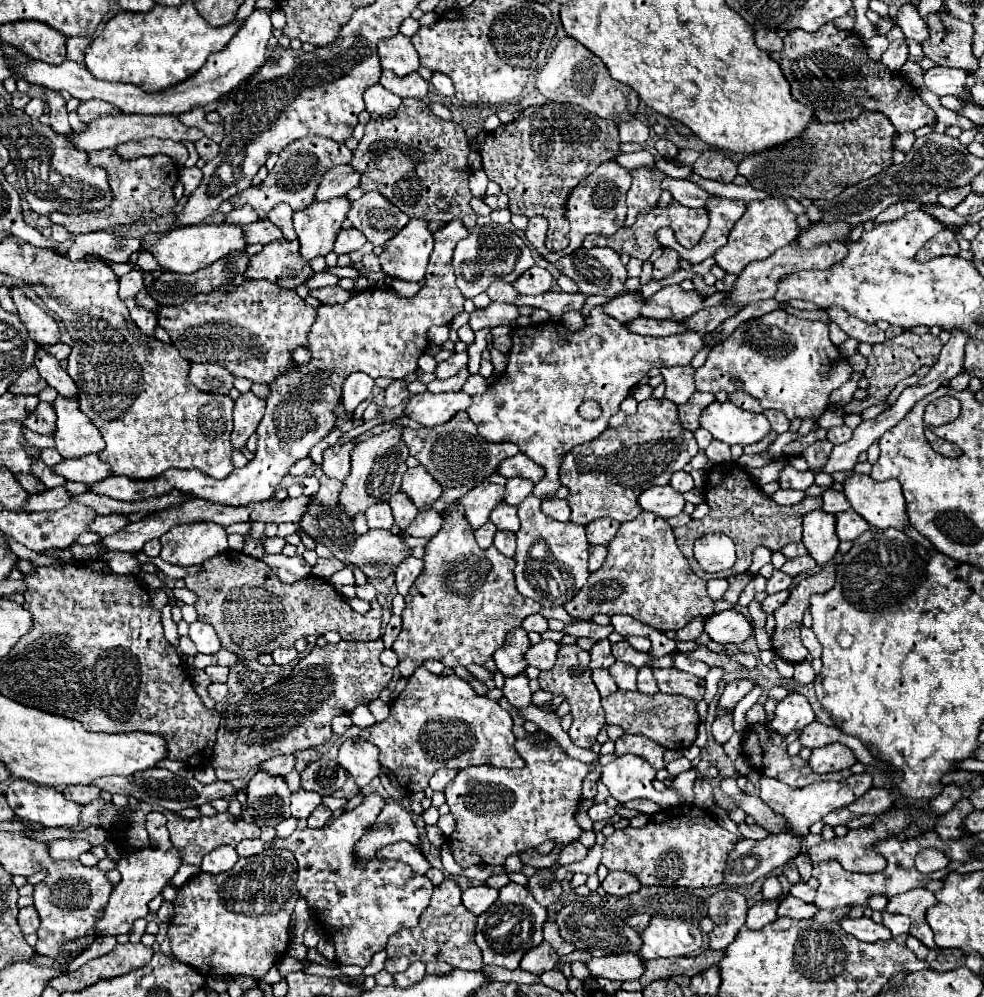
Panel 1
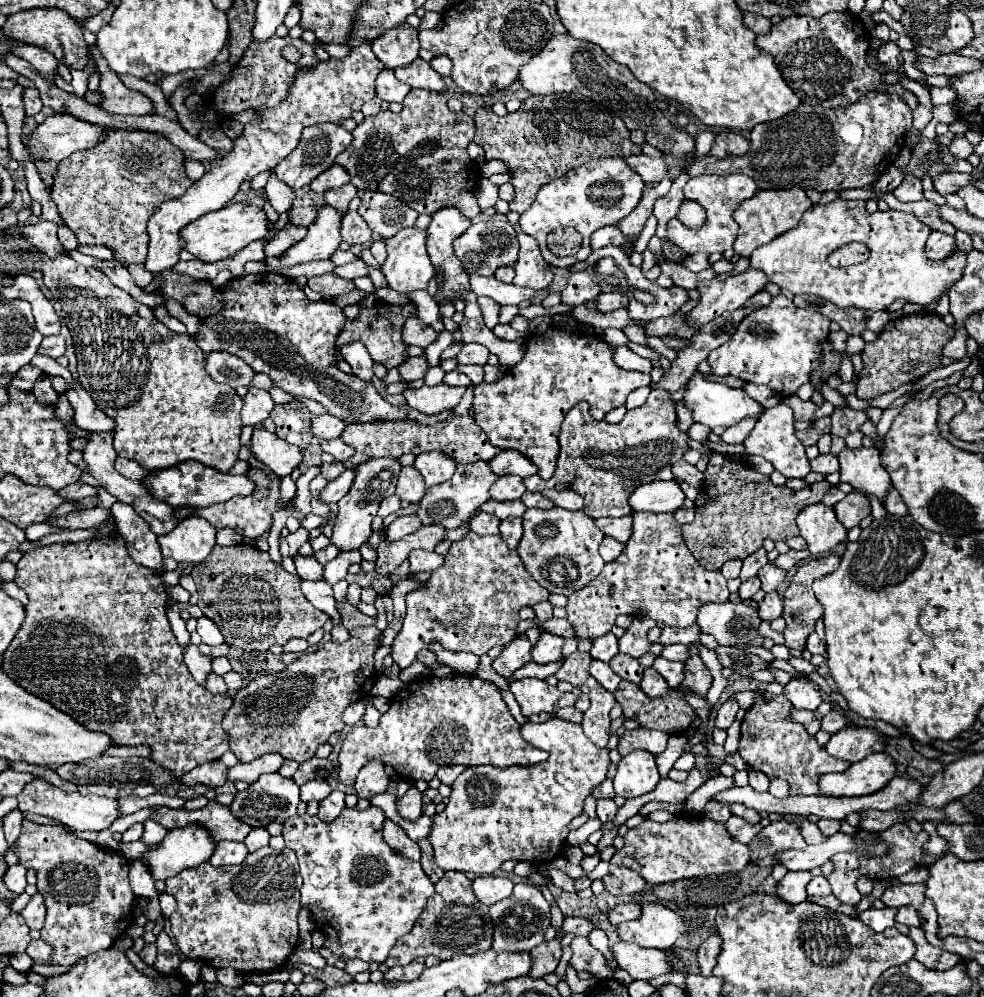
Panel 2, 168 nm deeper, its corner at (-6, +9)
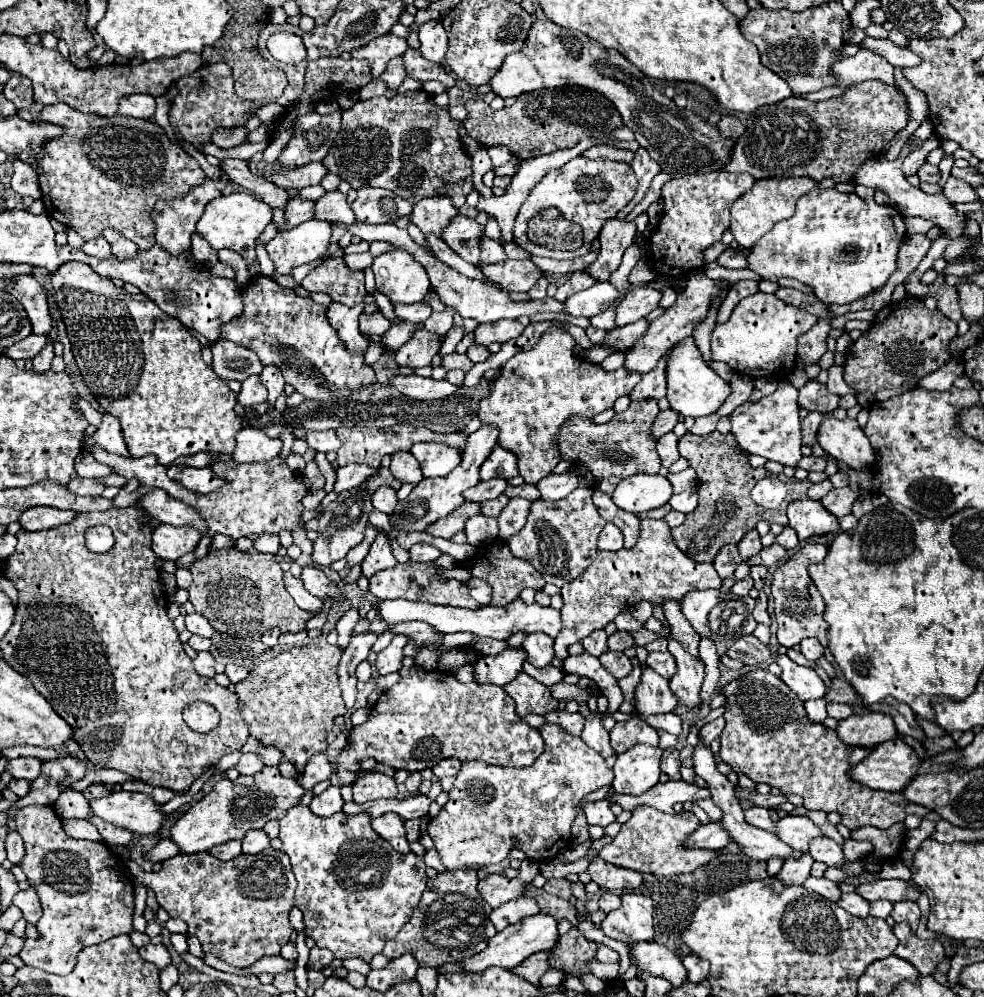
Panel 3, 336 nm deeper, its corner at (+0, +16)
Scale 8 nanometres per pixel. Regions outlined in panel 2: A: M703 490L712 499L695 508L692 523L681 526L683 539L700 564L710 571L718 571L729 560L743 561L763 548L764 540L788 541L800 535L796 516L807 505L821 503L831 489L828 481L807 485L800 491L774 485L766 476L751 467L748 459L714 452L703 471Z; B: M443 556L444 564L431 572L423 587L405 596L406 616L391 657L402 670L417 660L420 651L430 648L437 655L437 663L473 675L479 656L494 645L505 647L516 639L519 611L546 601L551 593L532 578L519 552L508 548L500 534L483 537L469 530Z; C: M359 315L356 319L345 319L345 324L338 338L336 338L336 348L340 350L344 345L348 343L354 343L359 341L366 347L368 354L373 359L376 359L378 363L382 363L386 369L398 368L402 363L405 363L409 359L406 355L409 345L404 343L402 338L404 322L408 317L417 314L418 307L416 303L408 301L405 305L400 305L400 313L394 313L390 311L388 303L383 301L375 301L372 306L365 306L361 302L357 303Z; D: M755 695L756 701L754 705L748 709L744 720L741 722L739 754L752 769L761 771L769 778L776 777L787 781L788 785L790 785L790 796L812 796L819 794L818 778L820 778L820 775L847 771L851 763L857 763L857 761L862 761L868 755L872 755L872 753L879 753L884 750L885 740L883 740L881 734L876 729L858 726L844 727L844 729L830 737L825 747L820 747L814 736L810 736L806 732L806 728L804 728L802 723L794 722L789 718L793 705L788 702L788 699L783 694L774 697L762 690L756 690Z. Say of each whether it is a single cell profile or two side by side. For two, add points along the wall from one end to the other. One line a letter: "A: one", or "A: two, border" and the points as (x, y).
A: one
B: two, border (430, 647), (436, 641), (448, 651), (467, 651), (478, 656)
C: one
D: two, border (825, 747), (824, 749), (829, 754), (849, 764)

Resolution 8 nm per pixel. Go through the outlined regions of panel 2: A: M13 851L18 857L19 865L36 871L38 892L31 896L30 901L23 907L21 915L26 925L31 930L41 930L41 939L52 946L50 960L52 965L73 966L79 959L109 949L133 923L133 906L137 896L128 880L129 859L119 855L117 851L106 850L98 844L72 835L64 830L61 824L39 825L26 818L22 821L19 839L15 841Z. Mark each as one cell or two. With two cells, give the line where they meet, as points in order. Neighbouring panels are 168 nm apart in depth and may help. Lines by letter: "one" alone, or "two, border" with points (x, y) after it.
A: two, border (38, 891), (43, 898), (46, 910), (41, 930)

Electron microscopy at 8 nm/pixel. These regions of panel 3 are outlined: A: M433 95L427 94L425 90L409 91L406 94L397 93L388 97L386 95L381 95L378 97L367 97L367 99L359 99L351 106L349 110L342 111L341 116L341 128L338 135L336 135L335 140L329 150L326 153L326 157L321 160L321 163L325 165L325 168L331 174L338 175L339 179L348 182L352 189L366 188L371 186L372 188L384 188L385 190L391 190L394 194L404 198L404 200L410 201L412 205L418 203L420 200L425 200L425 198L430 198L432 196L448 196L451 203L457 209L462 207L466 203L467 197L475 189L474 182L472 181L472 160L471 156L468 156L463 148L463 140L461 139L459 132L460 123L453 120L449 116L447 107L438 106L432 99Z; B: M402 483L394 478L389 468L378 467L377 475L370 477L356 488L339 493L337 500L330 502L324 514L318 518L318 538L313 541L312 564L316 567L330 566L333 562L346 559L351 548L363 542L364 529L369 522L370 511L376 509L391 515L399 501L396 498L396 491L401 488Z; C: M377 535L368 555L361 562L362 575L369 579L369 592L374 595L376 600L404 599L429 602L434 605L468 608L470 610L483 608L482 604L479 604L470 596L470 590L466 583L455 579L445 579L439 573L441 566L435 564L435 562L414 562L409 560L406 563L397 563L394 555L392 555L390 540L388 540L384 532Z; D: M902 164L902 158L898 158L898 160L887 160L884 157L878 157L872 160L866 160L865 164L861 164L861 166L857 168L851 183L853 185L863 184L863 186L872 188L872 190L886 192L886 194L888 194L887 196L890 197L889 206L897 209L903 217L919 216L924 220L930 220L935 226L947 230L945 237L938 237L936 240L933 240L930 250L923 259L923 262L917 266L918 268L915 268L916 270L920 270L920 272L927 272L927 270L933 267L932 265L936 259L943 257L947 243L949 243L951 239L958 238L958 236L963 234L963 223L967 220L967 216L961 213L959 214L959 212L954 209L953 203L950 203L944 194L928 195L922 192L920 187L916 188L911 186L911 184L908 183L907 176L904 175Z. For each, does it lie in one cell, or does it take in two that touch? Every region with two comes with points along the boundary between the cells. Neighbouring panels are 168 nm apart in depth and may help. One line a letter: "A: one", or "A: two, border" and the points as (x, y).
A: one
B: two, border (395, 491), (388, 485), (378, 487), (370, 496), (373, 508)
C: two, border (396, 562), (392, 567), (376, 572), (369, 579)
D: one

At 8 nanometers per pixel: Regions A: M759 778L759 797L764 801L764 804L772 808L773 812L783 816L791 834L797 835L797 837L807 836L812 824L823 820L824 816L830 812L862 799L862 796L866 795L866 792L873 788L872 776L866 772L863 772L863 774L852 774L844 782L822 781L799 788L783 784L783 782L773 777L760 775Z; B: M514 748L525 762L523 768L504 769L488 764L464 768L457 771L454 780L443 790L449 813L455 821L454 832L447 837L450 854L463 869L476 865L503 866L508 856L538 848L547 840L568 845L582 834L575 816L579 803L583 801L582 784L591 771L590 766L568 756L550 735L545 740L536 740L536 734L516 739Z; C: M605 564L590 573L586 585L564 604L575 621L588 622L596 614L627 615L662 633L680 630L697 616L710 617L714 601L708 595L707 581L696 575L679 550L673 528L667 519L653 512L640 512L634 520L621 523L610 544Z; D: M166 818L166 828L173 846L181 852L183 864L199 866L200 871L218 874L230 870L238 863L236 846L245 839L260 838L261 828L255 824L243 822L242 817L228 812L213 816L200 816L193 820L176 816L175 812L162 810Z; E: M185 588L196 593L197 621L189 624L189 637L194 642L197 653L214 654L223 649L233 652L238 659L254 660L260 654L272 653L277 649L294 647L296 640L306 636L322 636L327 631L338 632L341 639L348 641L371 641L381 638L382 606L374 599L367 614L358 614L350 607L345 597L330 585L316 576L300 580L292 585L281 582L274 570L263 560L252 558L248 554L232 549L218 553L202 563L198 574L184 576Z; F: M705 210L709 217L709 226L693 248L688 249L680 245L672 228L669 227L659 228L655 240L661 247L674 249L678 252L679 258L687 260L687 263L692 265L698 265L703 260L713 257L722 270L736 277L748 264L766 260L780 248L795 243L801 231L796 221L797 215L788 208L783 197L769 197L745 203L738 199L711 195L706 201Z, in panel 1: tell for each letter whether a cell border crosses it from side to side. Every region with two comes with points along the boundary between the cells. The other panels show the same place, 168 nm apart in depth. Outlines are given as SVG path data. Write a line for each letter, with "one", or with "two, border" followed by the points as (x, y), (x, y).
A: one
B: one
C: one
D: two, border (234, 848), (226, 844), (214, 848), (201, 860), (200, 866)
E: two, border (197, 621), (205, 621), (213, 628), (221, 648)
F: two, border (746, 203), (743, 213), (730, 229), (727, 241), (713, 256)

